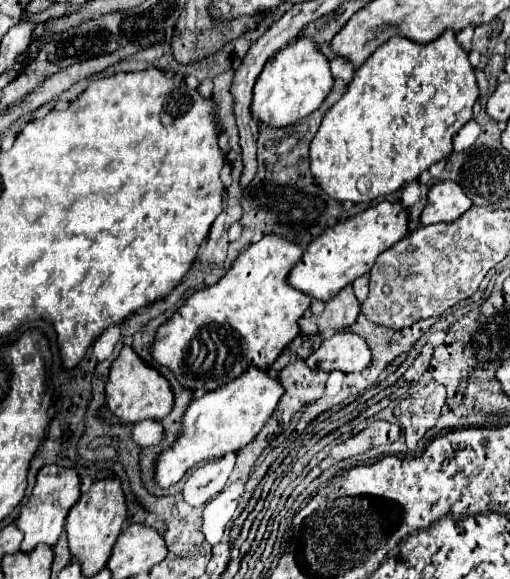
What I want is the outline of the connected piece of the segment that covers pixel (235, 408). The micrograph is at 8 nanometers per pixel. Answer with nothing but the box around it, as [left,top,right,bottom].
[153,367,281,489]

